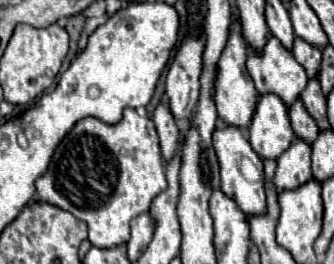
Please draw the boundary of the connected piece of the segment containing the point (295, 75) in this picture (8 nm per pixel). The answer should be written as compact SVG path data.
M274 35L268 37L262 51L248 47L246 67L260 93L278 93L286 105L302 93L308 81L302 65Z

